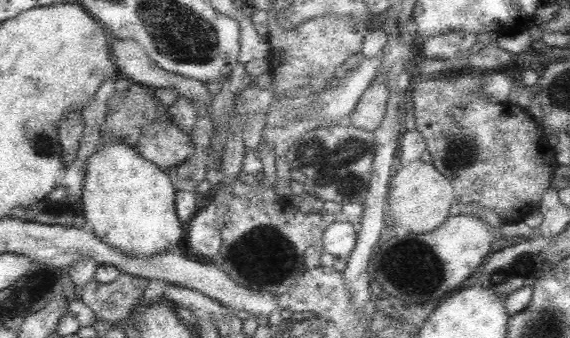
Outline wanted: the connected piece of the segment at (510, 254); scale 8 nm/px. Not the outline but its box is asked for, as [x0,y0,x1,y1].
[478,236,552,298]

